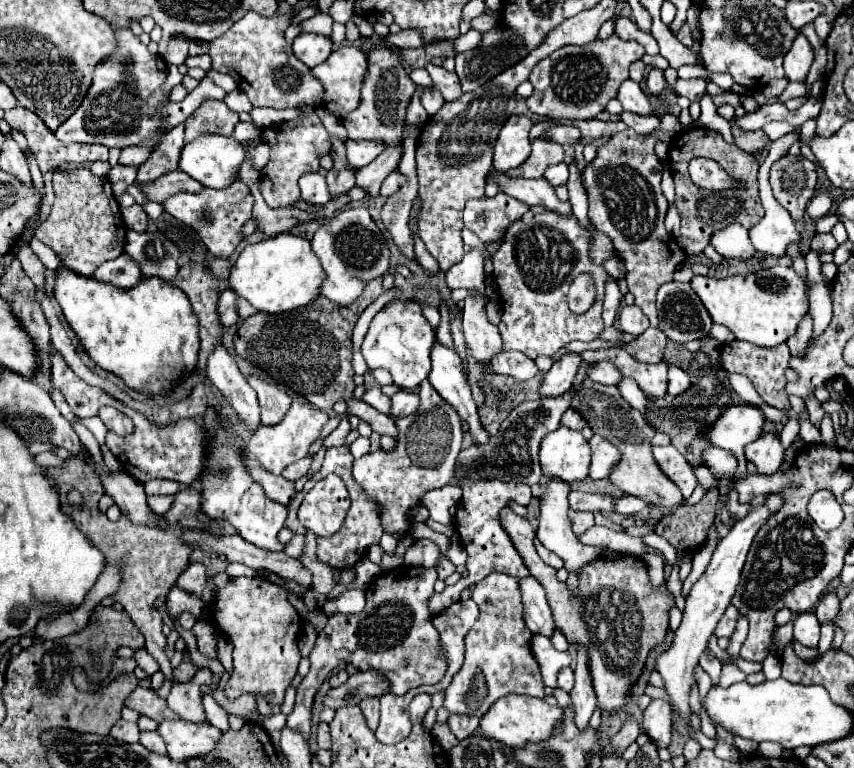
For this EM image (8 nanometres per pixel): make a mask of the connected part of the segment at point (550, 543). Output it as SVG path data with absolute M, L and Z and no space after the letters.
M554 476L546 478L546 488L544 488L542 496L540 496L540 518L538 518L538 532L536 532L536 536L540 538L540 542L548 550L556 552L564 560L564 566L570 570L570 576L568 576L566 584L570 586L570 590L574 590L578 586L576 570L580 566L592 562L596 556L600 556L606 550L606 546L584 546L584 544L578 542L578 538L574 536L574 532L570 528L570 520L566 516L568 514L568 492L570 492L570 486L564 480L554 478Z

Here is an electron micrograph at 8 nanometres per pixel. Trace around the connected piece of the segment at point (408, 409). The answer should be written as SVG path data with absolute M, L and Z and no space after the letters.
M396 392L392 398L390 398L392 406L390 406L390 414L394 418L404 418L404 416L410 416L412 412L416 412L416 406L418 406L418 394L416 392Z

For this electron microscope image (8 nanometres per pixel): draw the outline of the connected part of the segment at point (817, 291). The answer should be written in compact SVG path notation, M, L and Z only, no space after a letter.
M814 250L806 254L806 286L808 286L808 300L810 300L810 316L814 322L812 336L816 338L822 336L822 332L826 332L832 320L832 298L830 298L832 282L824 278L822 264Z

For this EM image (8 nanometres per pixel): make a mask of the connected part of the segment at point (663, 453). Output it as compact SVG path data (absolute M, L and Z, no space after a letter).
M674 446L652 448L652 452L654 452L654 458L656 458L658 466L668 474L668 478L672 478L672 482L676 486L680 486L684 498L690 498L698 480L694 476L692 466L688 464L688 460Z

